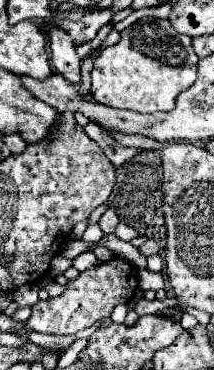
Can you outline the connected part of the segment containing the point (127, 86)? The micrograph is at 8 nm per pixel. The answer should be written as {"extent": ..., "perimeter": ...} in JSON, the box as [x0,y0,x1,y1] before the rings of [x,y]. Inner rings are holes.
{"extent":[91,18,197,114],"perimeter":[[[141,18],[129,28],[121,32],[121,40],[113,46],[107,46],[101,50],[93,70],[91,70],[91,96],[105,106],[111,108],[125,108],[141,114],[153,114],[153,112],[167,112],[175,108],[175,98],[187,90],[195,78],[197,78],[197,54],[191,46],[191,38],[185,34],[179,34],[169,20],[159,18]]]}

